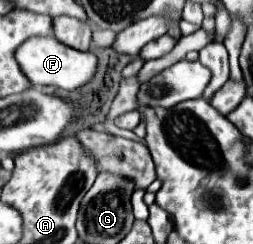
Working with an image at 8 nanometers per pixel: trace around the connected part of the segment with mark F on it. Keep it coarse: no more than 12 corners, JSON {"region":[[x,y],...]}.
{"region":[[55,37],[27,39],[17,55],[33,85],[75,91],[97,57]]}

